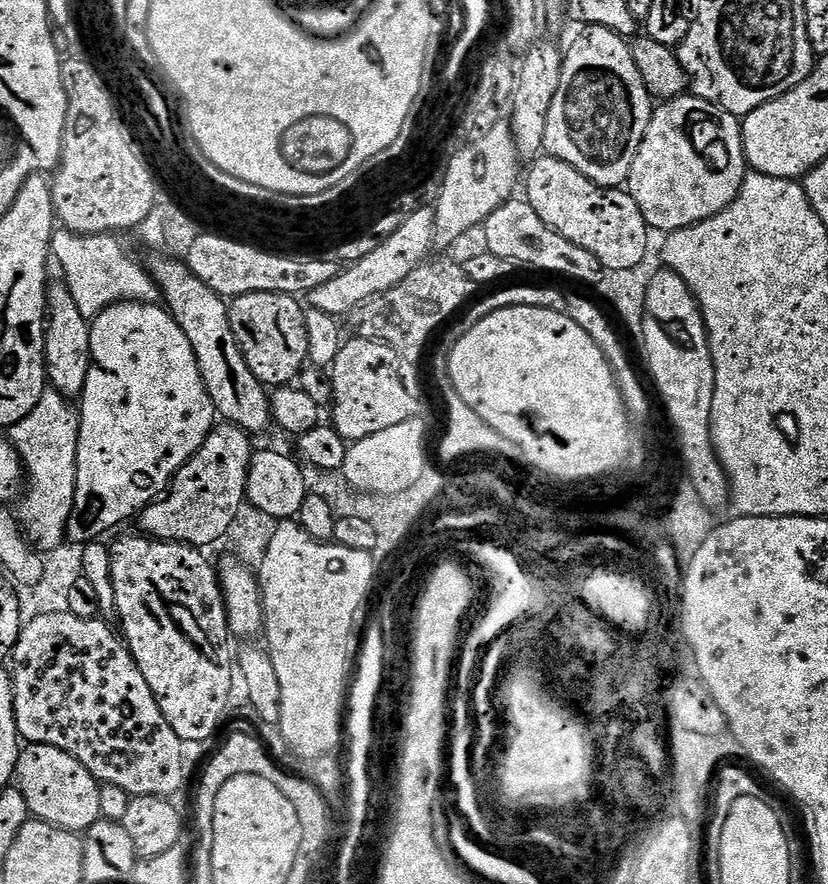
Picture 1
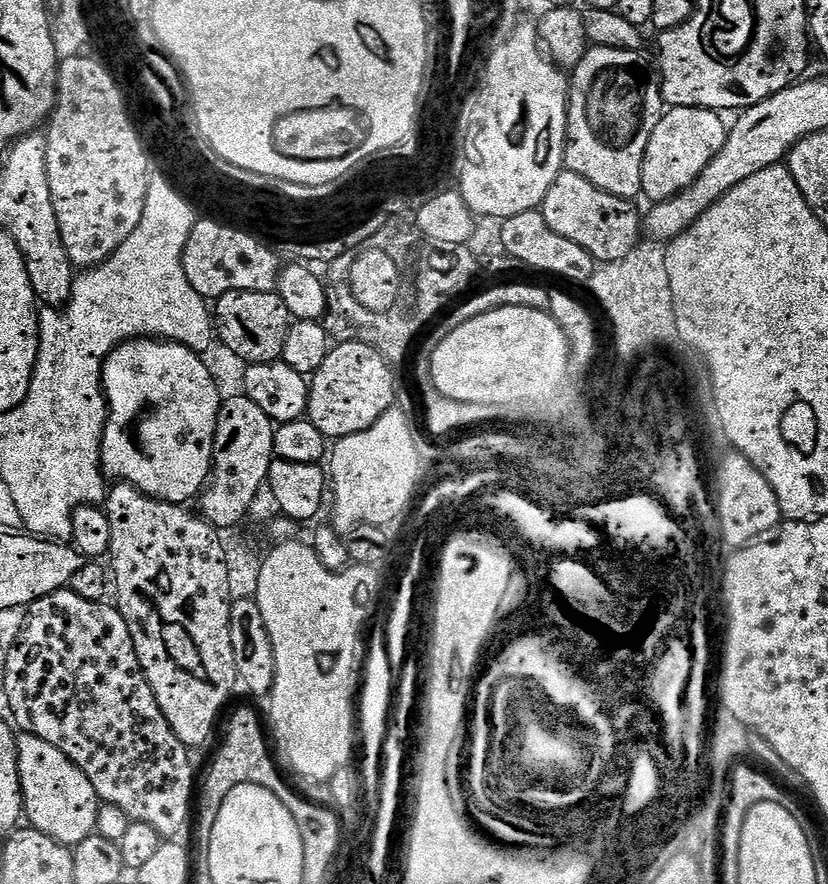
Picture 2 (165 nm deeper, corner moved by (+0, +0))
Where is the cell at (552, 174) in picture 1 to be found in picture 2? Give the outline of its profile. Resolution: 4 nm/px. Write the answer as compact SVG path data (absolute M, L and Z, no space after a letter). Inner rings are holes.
M565 170L558 178L554 178L554 186L546 190L542 211L546 223L550 225L550 230L554 230L554 234L562 234L562 238L570 238L570 242L578 242L578 246L582 246L586 254L593 256L599 263L609 264L626 258L631 252L635 252L641 243L642 216L641 213L636 213L636 206L633 201L623 200L614 194L606 194L606 190L598 190L598 186L586 182L586 178Z

